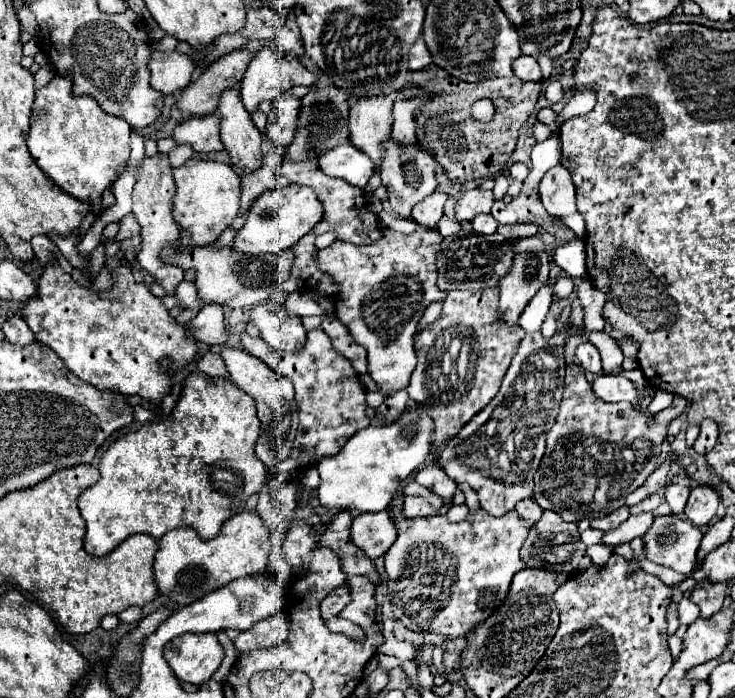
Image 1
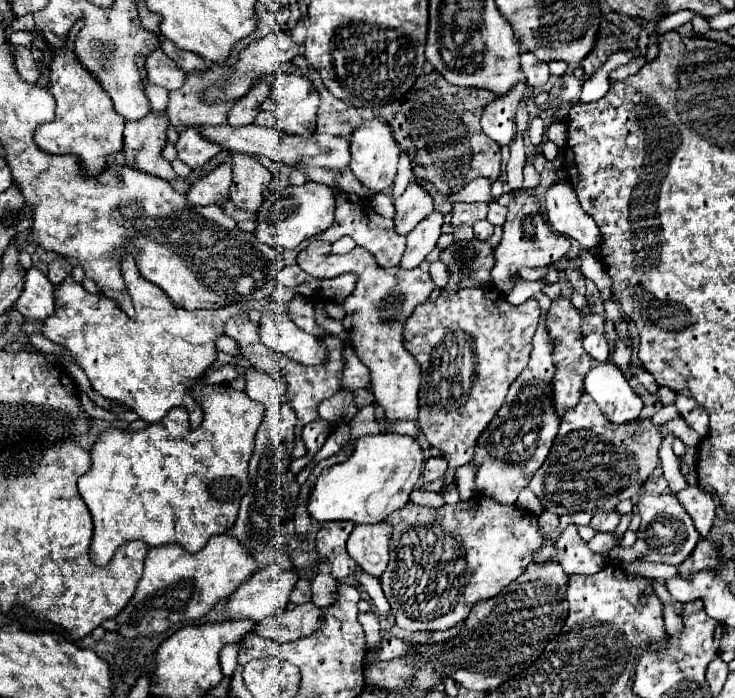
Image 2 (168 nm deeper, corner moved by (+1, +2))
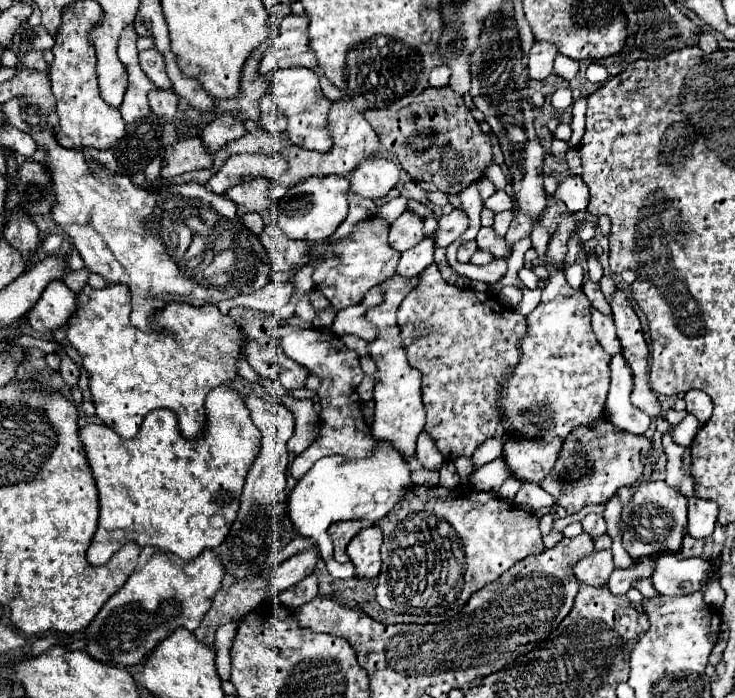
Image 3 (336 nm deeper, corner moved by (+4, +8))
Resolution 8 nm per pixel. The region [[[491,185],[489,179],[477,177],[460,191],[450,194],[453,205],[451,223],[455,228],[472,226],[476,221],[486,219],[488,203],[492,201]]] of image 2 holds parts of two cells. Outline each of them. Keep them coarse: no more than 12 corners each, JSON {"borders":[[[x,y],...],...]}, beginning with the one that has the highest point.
{"borders":[[[477,177],[450,194],[452,203],[489,203],[489,179]],[[452,203],[455,228],[486,219],[488,203]]]}

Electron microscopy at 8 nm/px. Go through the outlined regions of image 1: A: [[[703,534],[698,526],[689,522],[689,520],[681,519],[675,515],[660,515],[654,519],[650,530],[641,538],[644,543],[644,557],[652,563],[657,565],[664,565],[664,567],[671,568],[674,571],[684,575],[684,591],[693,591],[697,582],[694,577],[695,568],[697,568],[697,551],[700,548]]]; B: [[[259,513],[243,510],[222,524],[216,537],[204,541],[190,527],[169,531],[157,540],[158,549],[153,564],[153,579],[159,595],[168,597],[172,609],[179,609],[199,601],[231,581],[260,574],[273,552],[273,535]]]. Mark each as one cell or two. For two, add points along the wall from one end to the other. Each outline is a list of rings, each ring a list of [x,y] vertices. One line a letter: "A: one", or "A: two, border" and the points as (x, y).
A: one
B: one

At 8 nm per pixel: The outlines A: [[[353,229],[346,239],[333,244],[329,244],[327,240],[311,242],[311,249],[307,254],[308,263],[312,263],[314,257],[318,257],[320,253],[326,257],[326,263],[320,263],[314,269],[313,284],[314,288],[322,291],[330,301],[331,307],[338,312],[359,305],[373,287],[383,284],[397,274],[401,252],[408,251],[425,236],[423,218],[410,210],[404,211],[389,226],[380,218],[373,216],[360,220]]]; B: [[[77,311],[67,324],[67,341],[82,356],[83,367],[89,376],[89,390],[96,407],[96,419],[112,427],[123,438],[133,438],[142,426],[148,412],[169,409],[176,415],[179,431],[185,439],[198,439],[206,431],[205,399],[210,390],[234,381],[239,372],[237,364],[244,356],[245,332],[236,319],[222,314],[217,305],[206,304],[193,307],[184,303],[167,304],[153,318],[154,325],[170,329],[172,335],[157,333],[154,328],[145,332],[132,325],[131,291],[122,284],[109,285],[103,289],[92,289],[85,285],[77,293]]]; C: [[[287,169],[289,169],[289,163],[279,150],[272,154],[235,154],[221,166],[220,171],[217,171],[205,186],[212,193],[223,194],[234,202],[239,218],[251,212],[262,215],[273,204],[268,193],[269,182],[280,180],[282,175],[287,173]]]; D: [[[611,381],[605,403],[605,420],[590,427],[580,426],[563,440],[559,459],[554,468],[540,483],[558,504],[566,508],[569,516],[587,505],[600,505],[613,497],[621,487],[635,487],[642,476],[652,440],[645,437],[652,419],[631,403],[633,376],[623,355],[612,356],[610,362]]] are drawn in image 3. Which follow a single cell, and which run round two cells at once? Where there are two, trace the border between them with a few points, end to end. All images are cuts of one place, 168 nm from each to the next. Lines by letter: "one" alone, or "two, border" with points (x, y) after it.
A: two, border (389, 226), (388, 243), (400, 253)
B: one
C: two, border (269, 181), (263, 176), (257, 176), (246, 182), (230, 186), (222, 193)
D: two, border (605, 419), (622, 430), (632, 434), (643, 435)

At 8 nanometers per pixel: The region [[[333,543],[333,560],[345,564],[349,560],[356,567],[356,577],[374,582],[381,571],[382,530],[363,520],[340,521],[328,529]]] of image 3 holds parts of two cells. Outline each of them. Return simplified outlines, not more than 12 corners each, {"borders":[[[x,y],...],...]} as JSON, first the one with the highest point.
{"borders":[[[340,521],[328,529],[333,560],[349,561],[346,546],[369,522]],[[366,526],[346,546],[356,577],[381,571],[382,530]]]}

